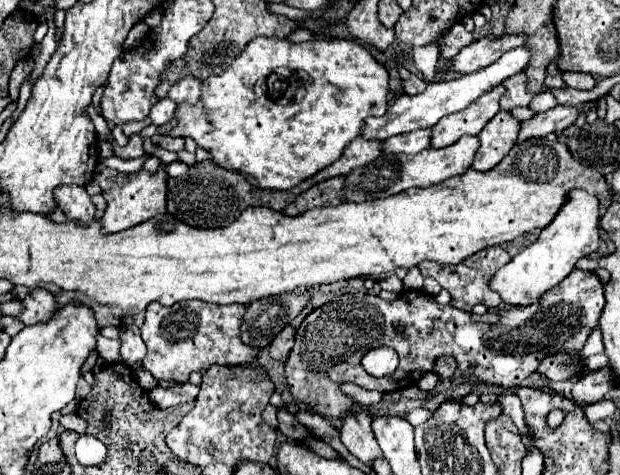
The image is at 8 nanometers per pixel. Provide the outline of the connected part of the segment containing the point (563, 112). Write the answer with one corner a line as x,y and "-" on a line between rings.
584,102
580,106
560,104
560,106
552,108
552,110
540,112
534,118
522,122
518,142
526,140
526,138
544,138
544,136
548,136
552,132
562,132
570,124
574,124
574,120
578,118
580,112
588,114
590,110
596,110
596,106
598,106
598,102

